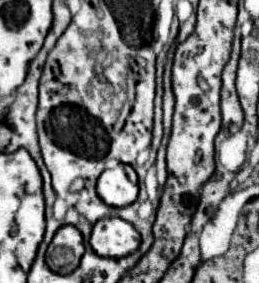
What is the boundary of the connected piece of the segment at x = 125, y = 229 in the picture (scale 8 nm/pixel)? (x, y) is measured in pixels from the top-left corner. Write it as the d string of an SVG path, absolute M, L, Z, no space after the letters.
M110 217L94 225L90 245L102 257L126 257L140 247L140 233L132 223Z

